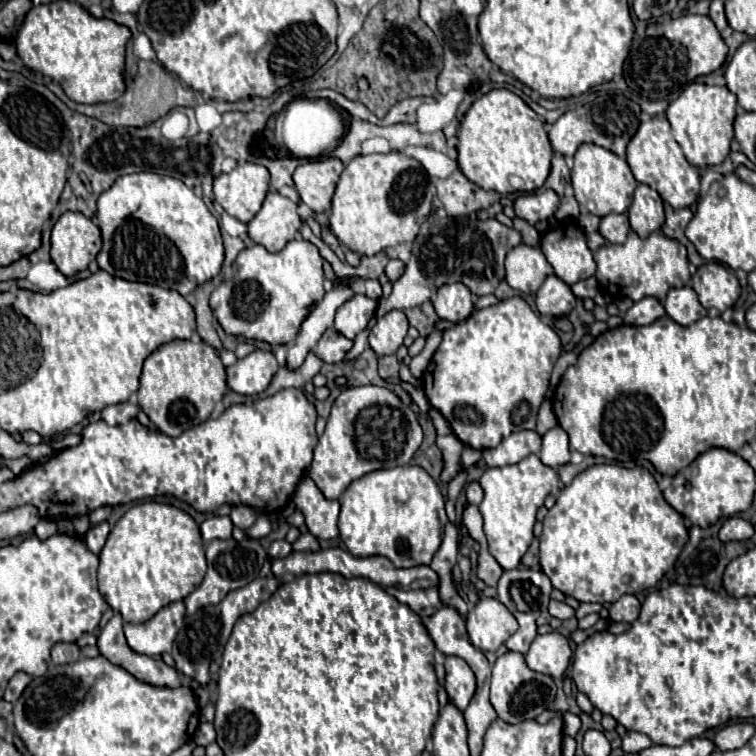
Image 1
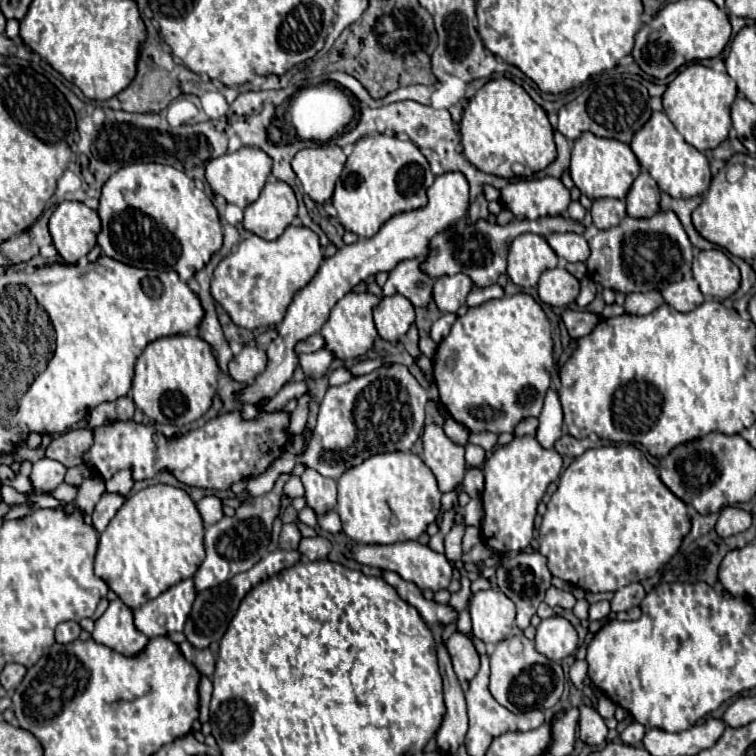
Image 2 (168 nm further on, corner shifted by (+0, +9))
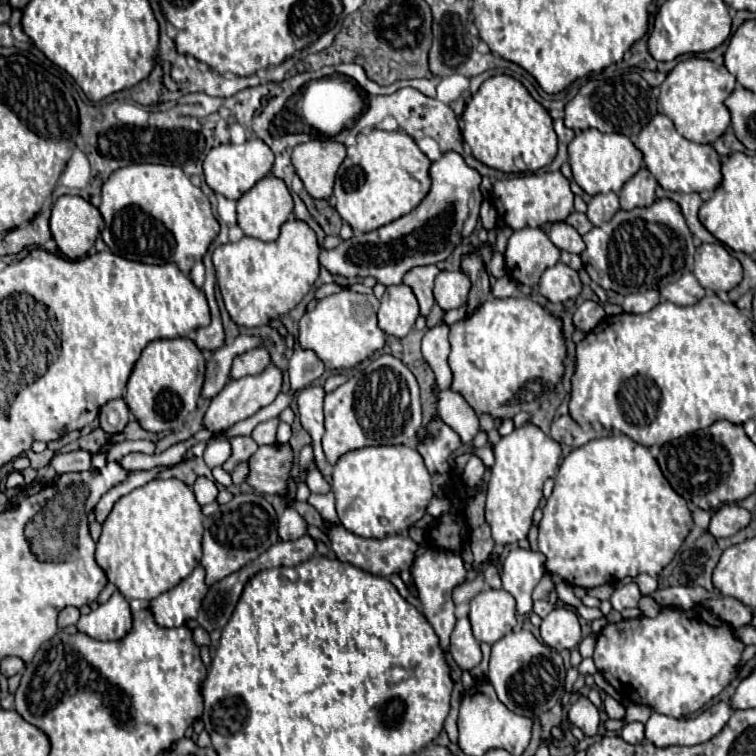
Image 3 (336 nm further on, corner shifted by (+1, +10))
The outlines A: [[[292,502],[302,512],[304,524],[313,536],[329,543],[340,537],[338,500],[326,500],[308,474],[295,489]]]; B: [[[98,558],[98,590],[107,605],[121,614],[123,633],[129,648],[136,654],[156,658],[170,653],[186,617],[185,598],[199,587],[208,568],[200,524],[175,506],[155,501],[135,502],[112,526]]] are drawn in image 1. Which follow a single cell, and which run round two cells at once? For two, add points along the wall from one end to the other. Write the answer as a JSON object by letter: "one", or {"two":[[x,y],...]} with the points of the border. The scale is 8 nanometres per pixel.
{"A":"one","B":{"two":[[183,601],[172,601],[145,621],[124,623]]}}

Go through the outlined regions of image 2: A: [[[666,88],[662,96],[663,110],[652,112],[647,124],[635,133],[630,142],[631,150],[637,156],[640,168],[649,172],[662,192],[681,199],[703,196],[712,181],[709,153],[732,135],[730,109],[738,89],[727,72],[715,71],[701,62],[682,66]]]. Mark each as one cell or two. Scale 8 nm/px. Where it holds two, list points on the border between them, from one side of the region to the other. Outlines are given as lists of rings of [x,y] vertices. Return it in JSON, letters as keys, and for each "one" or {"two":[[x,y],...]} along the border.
{"A":{"two":[[662,111],[674,128],[692,146],[708,153]]}}

